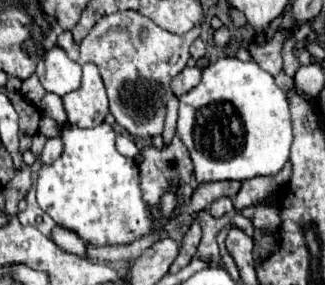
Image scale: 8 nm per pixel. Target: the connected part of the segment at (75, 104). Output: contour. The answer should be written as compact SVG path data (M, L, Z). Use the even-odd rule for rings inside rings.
M88 62L82 66L82 84L78 90L62 96L64 110L68 114L68 122L80 128L92 128L102 124L108 114L108 96L104 92L104 84L96 64Z

